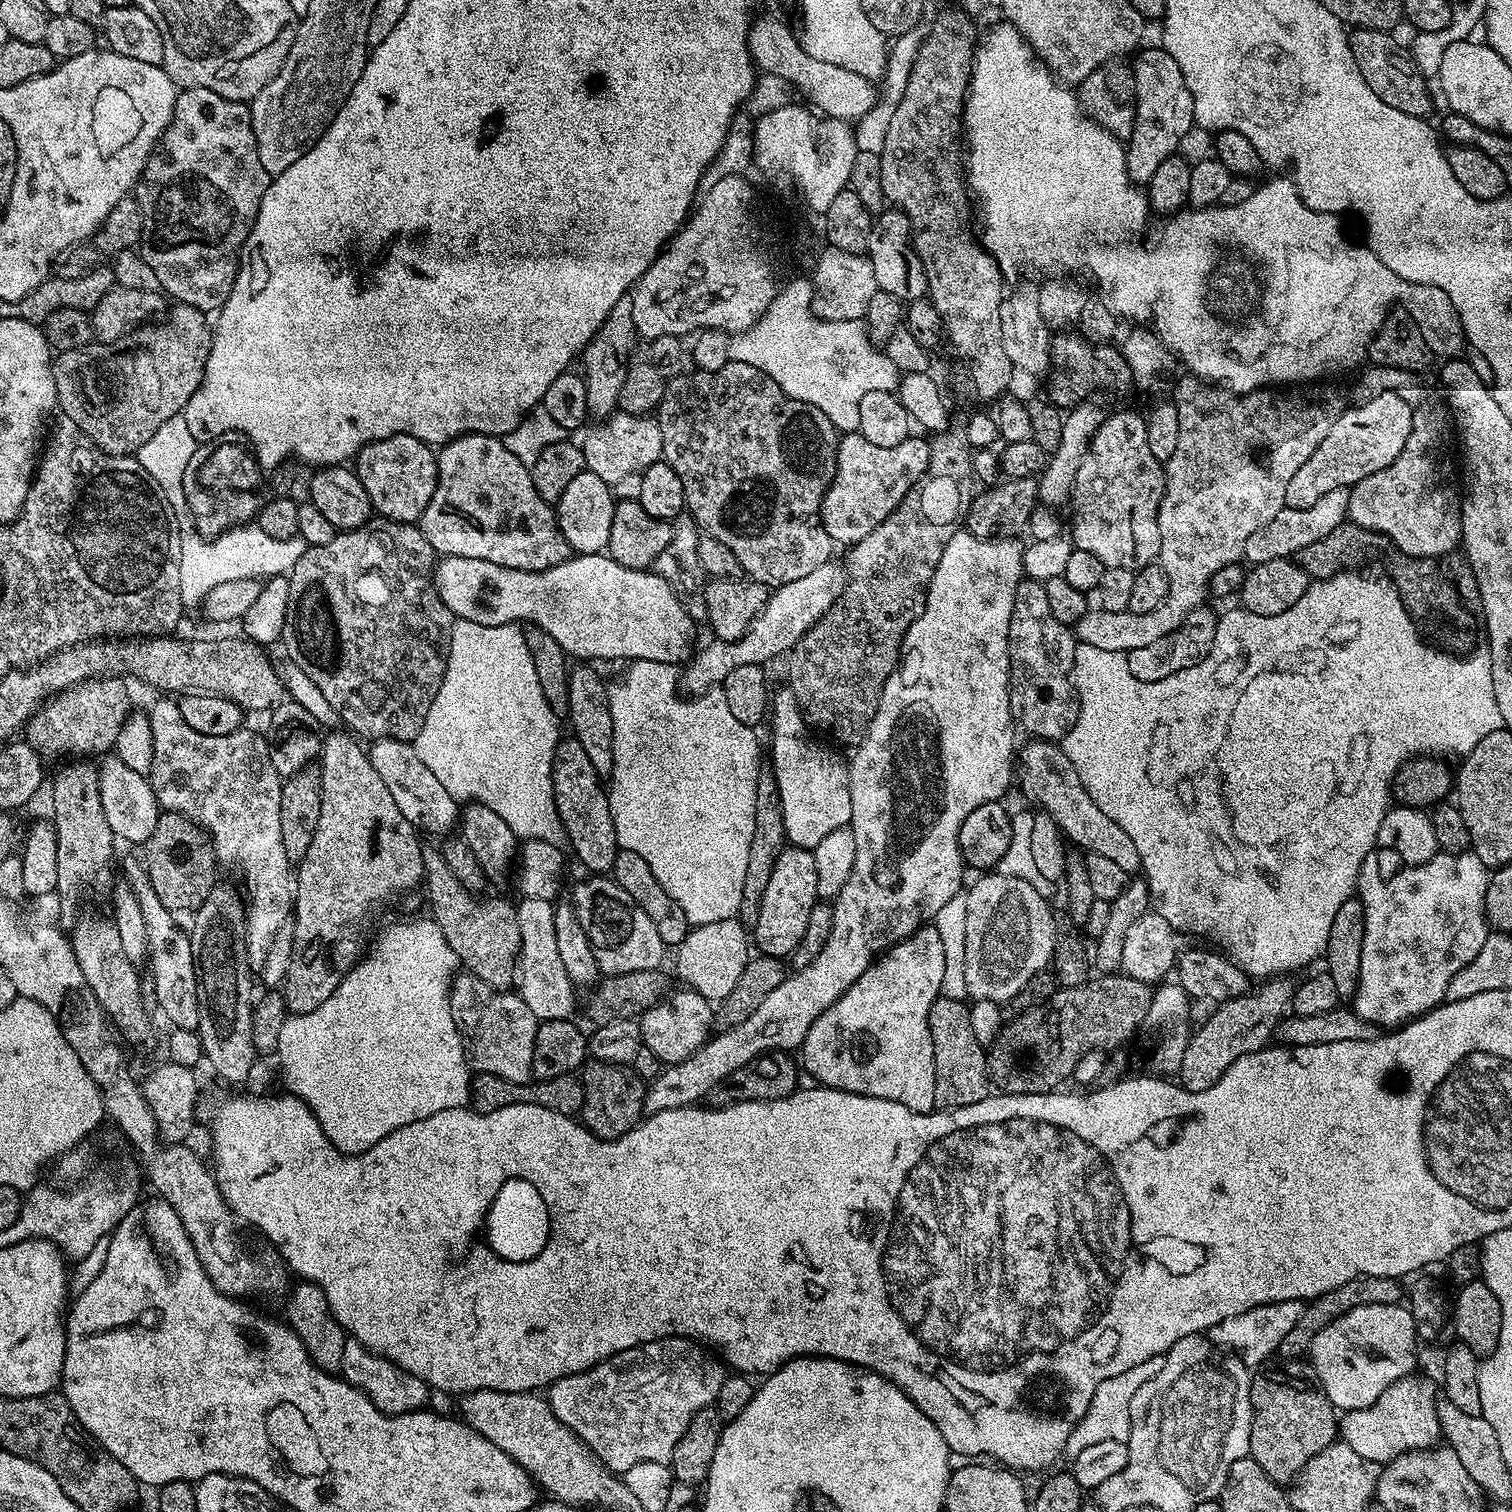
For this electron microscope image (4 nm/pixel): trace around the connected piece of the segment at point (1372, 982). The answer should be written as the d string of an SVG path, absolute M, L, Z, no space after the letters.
M1437 851L1436 856L1430 858L1430 862L1415 866L1404 866L1401 869L1401 872L1394 873L1389 880L1384 880L1383 874L1380 873L1379 862L1375 860L1375 855L1370 854L1362 862L1362 870L1356 879L1356 892L1364 907L1364 937L1362 938L1362 966L1356 983L1356 995L1351 997L1350 1007L1363 1020L1376 1025L1377 1029L1380 1030L1392 1030L1397 1026L1403 1026L1408 1021L1415 1020L1417 1016L1423 1016L1424 1013L1436 1007L1437 1004L1445 1003L1444 995L1450 986L1450 980L1458 974L1458 970L1462 970L1462 966L1474 962L1475 956L1478 955L1478 950L1482 950L1482 942L1486 942L1490 931L1489 922L1484 917L1484 899L1488 889L1490 870L1477 858L1475 851Z

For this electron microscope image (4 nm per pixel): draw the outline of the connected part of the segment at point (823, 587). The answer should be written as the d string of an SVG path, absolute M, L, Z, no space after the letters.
M831 560L818 566L818 570L806 574L806 578L797 578L795 582L786 582L781 588L775 589L774 598L754 618L748 627L748 632L741 640L713 639L704 649L697 651L692 659L683 665L684 677L679 677L678 684L684 688L689 697L695 698L704 695L711 688L723 685L724 679L738 666L758 664L767 665L767 660L775 656L783 657L791 652L792 647L799 642L813 626L821 620L834 606L842 593L846 583L846 568L843 563L836 564Z

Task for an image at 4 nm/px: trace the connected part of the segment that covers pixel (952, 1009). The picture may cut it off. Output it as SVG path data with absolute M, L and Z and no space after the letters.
M939 995L930 1006L928 1015L930 1038L934 1042L934 1102L936 1108L947 1110L974 1106L990 1095L988 1054L985 1045L978 1042L970 1023L970 1007L963 1000Z

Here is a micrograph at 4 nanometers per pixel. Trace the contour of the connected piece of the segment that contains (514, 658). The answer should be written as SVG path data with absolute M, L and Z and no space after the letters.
M457 619L452 626L442 686L434 702L430 702L426 722L422 722L422 730L414 741L418 758L430 766L434 778L438 778L458 802L490 806L521 841L541 840L563 849L568 836L556 809L552 785L552 759L562 739L556 724L559 724L558 717L550 710L542 686L538 686L538 673L530 659L530 650L526 650L523 631L516 624L478 626L478 622Z

